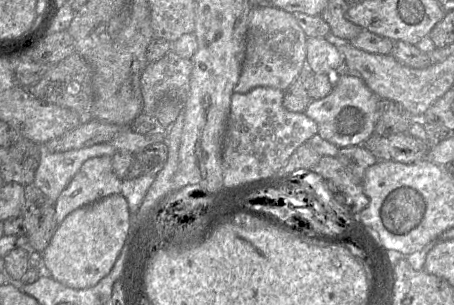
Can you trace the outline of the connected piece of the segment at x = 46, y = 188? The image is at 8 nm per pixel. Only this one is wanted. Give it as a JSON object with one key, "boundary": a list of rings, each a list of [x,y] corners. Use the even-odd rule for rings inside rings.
{"boundary":[[[110,143],[52,153],[41,147],[39,166],[32,185],[55,203],[85,161],[93,157],[114,156],[117,150]]]}

